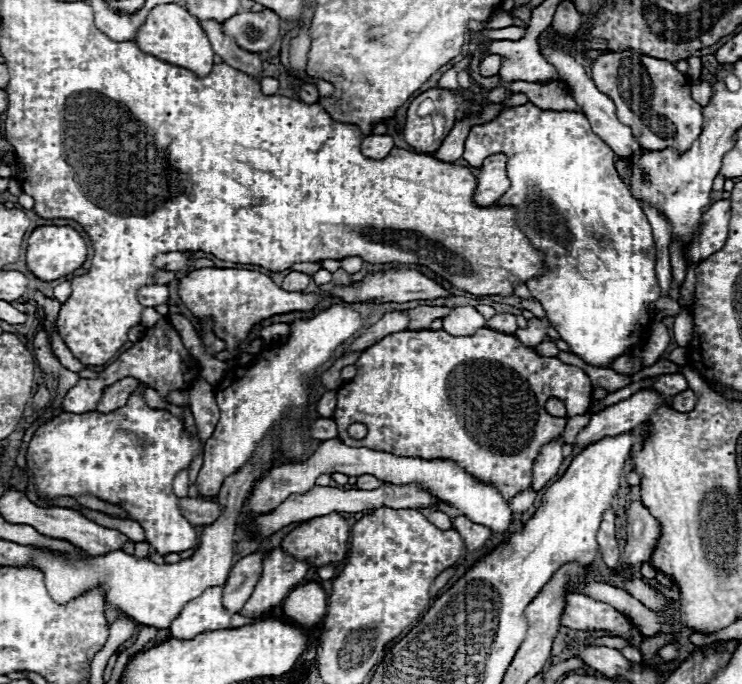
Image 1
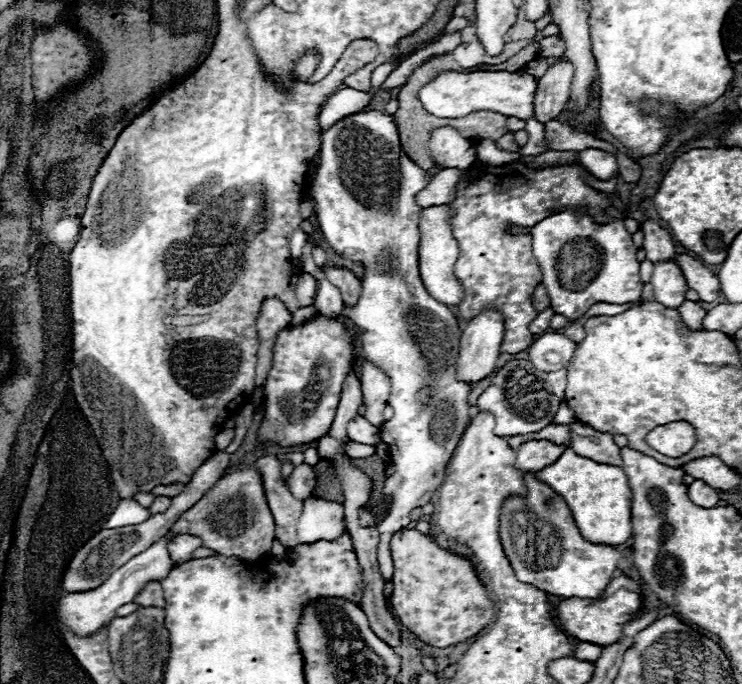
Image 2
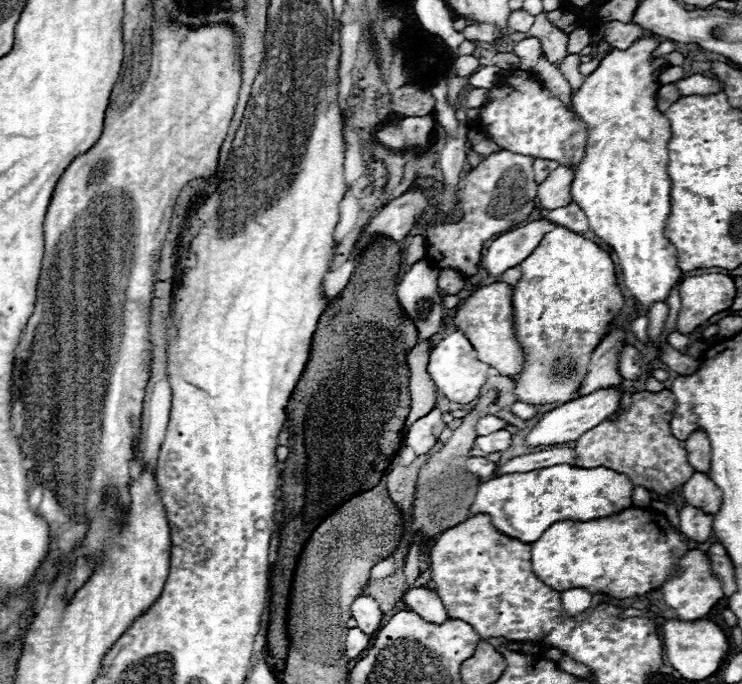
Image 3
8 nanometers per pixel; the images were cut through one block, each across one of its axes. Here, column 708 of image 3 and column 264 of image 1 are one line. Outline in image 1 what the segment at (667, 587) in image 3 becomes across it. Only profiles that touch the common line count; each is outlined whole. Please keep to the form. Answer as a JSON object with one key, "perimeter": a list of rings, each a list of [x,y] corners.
{"perimeter":[[[276,548],[270,552],[270,556],[266,556],[262,568],[262,578],[258,580],[246,606],[240,610],[242,616],[252,620],[256,620],[256,616],[264,614],[268,608],[282,604],[288,592],[302,582],[310,566]]]}

